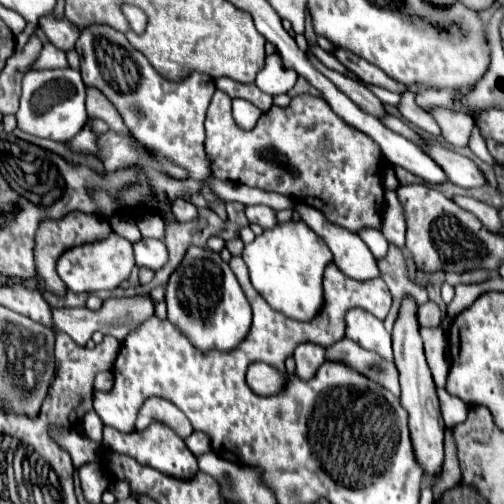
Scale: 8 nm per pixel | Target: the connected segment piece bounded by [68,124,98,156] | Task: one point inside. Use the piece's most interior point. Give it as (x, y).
(85, 141)

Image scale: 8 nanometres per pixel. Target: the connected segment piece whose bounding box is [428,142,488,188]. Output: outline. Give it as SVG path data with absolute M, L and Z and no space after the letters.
M432 142L428 154L442 166L450 182L460 184L462 188L474 188L480 184L488 184L482 168L472 158L462 156L454 150L448 150L438 142Z

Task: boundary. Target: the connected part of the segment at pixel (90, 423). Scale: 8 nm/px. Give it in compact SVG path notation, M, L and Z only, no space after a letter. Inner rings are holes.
M94 410L84 416L82 427L84 428L85 436L97 443L101 443L104 424Z

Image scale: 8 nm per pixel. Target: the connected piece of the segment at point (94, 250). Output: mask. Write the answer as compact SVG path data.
M110 234L106 240L100 240L100 242L70 248L58 260L58 276L64 280L68 290L76 294L80 292L94 294L98 290L114 290L120 282L128 280L132 268L134 268L132 244L120 238L118 234Z

